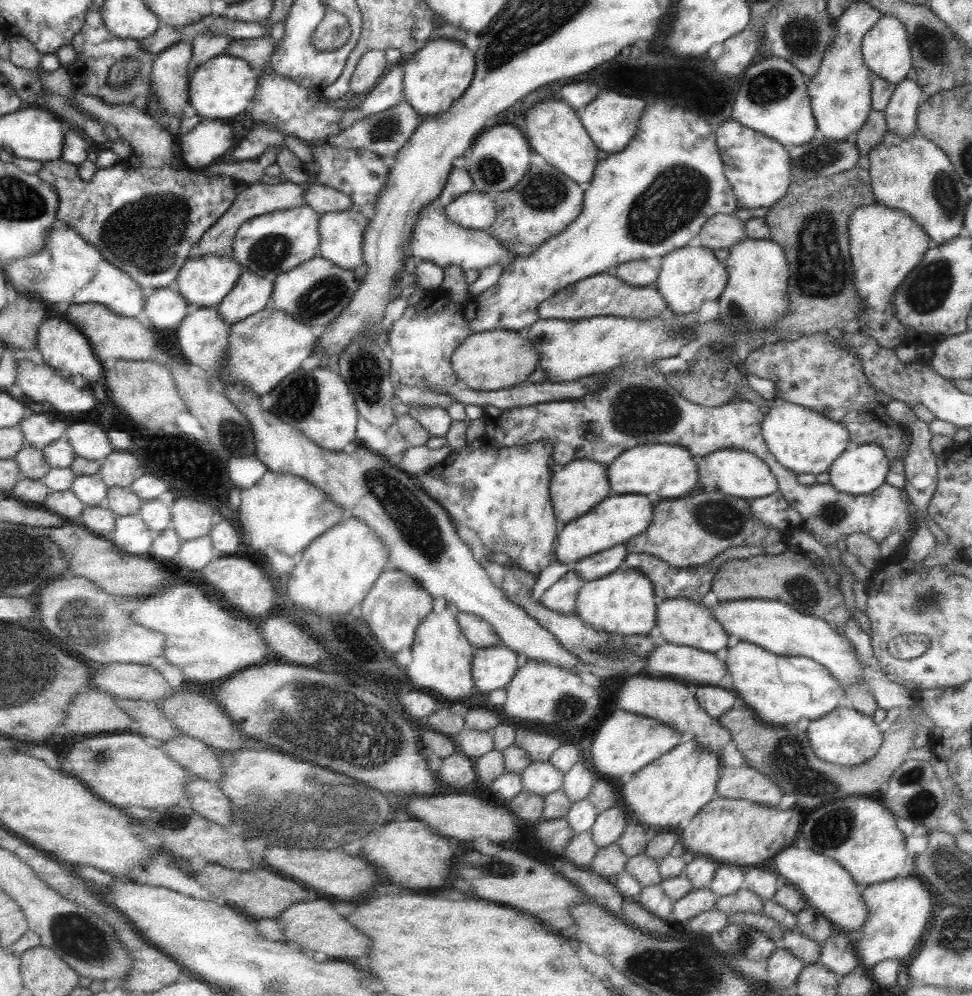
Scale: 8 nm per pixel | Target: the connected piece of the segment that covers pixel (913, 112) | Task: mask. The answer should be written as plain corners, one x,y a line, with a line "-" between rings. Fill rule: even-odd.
908,78
895,85
894,92
883,110
887,130
900,138
908,138
917,131
917,110
926,101
923,88

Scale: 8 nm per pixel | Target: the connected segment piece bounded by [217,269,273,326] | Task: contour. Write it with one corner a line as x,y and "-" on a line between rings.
241,270
240,279
234,288
222,299
217,306
217,311
224,322
231,326
265,310
270,305
273,282

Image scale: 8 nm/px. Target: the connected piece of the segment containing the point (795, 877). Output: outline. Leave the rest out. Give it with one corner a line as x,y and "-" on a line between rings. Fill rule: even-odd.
796,844
781,850
766,866
768,870
786,878
796,887
816,912
823,914
832,924
844,928
848,934
857,936
867,917
867,906
855,880
834,858
816,854
812,850
800,849

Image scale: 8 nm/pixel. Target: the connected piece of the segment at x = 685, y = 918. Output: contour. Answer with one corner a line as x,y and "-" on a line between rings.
709,888
691,890
684,898
673,901
667,921
686,925
691,918
714,910
716,901
716,896

